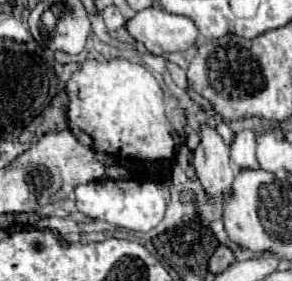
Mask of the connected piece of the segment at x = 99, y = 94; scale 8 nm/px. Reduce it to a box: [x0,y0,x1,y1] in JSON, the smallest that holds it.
[67,59,175,161]

